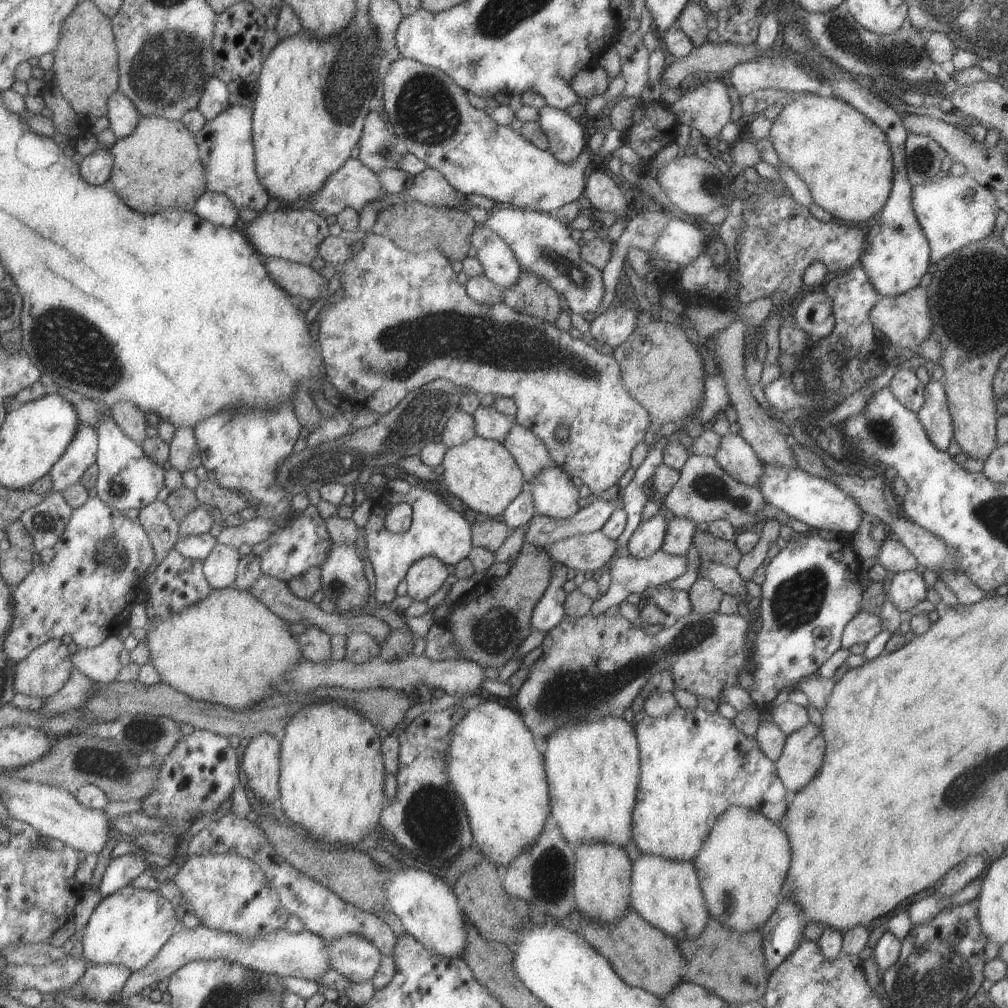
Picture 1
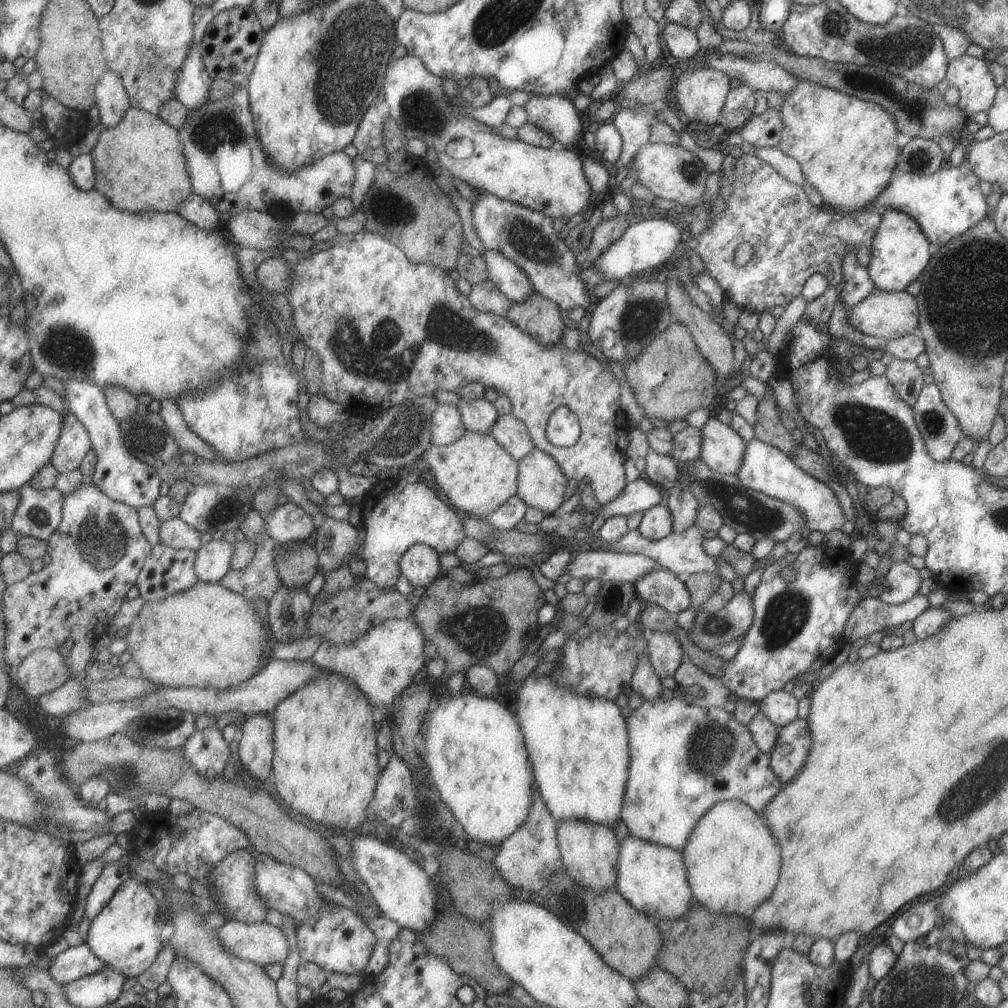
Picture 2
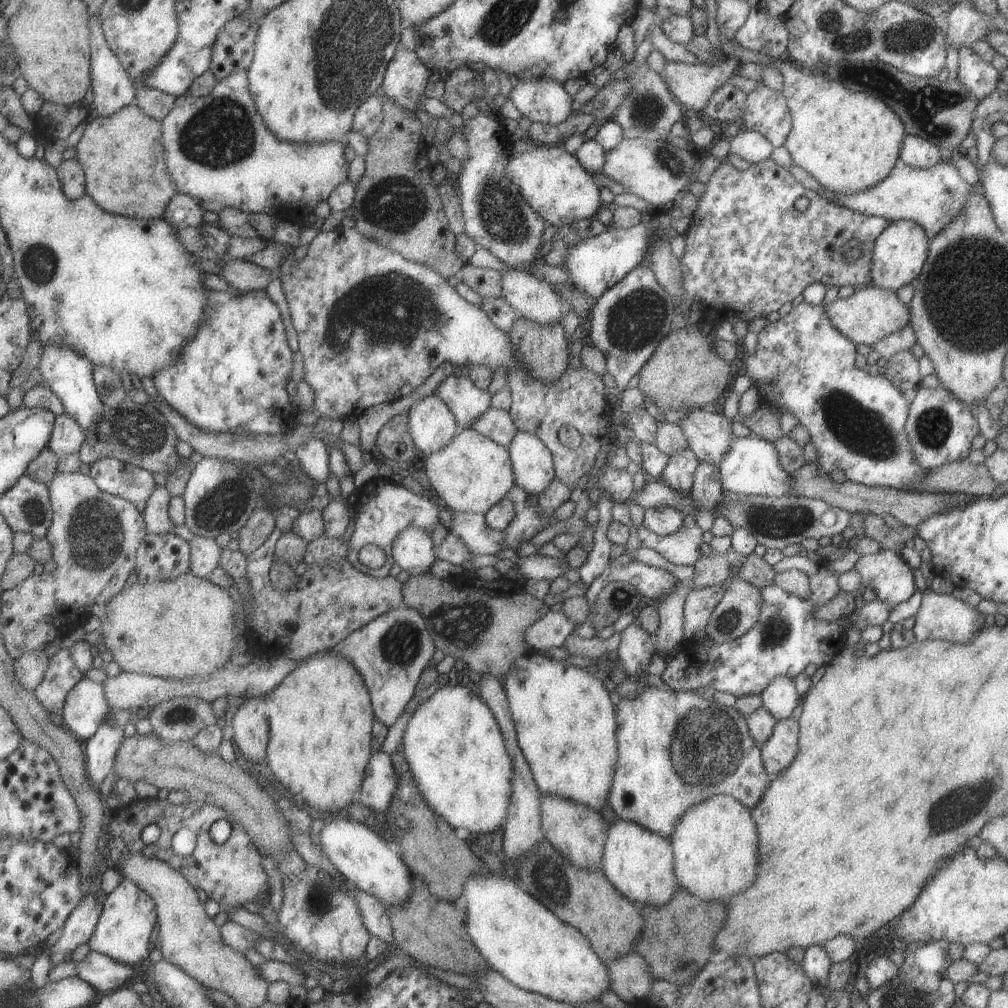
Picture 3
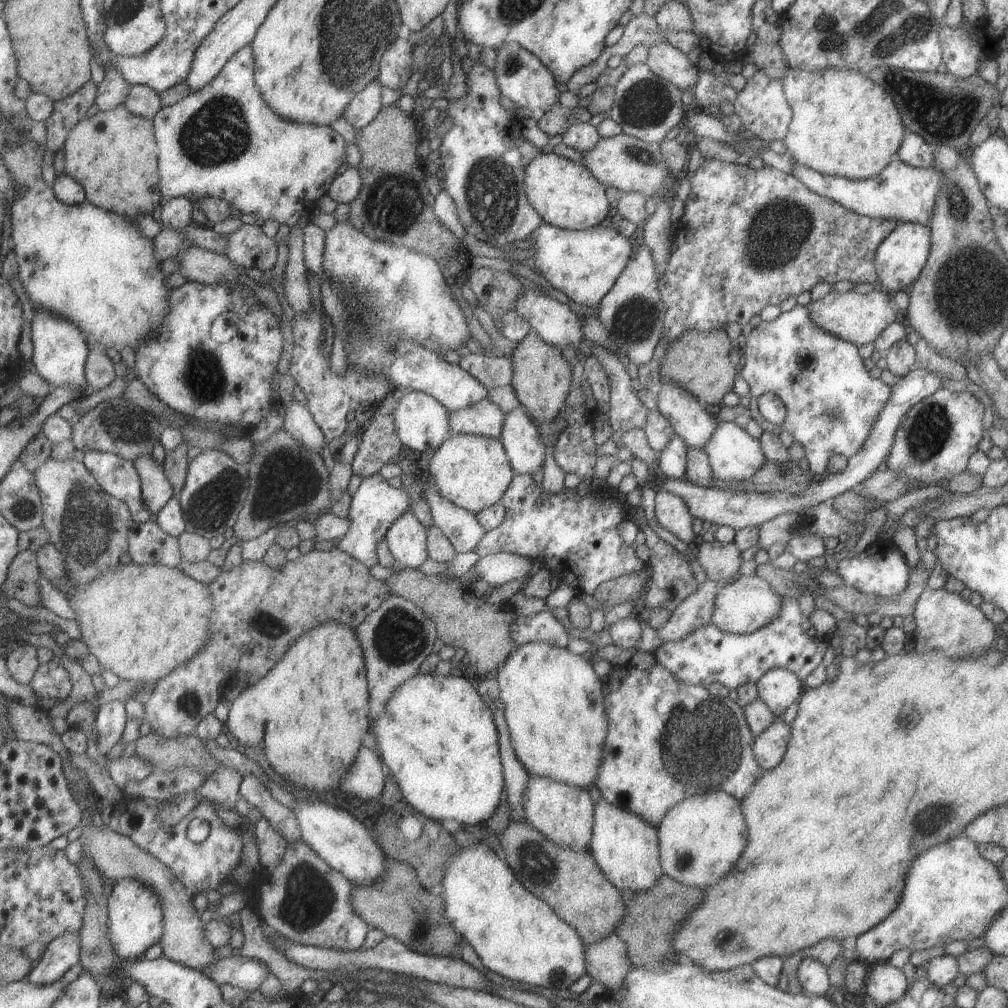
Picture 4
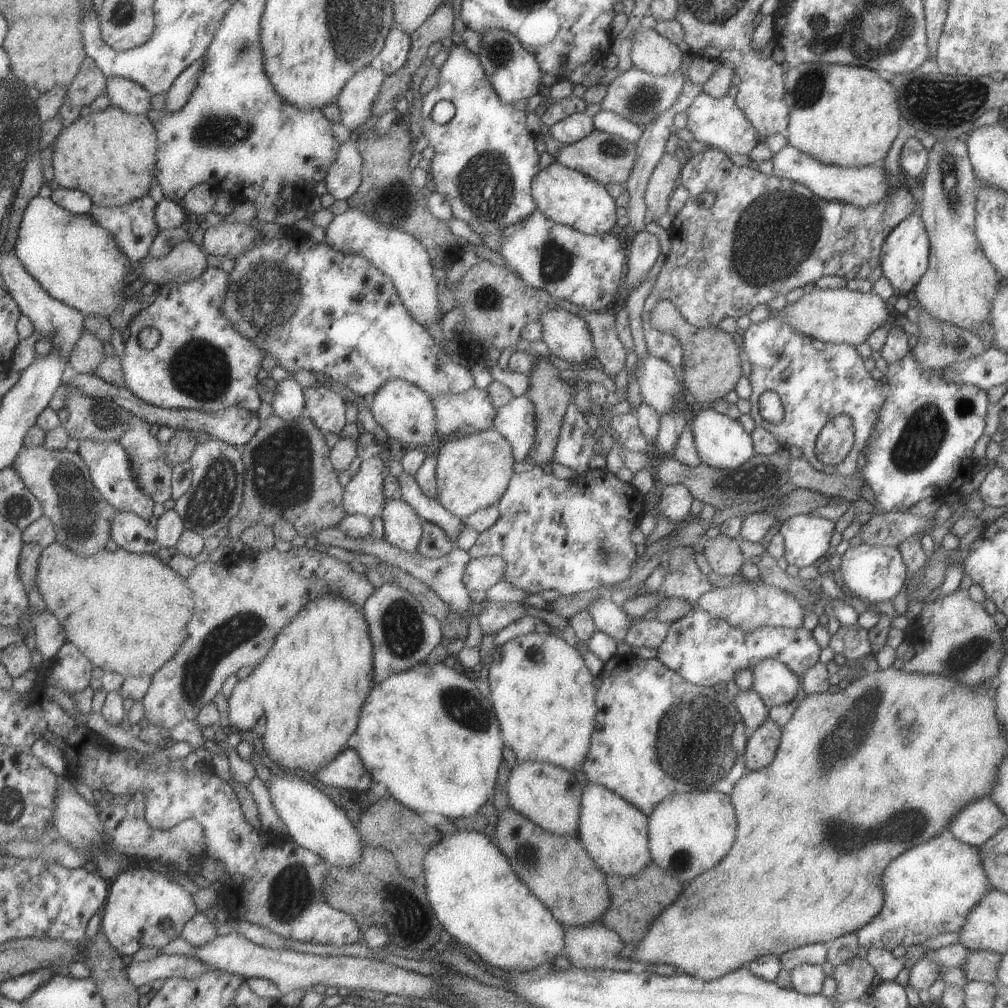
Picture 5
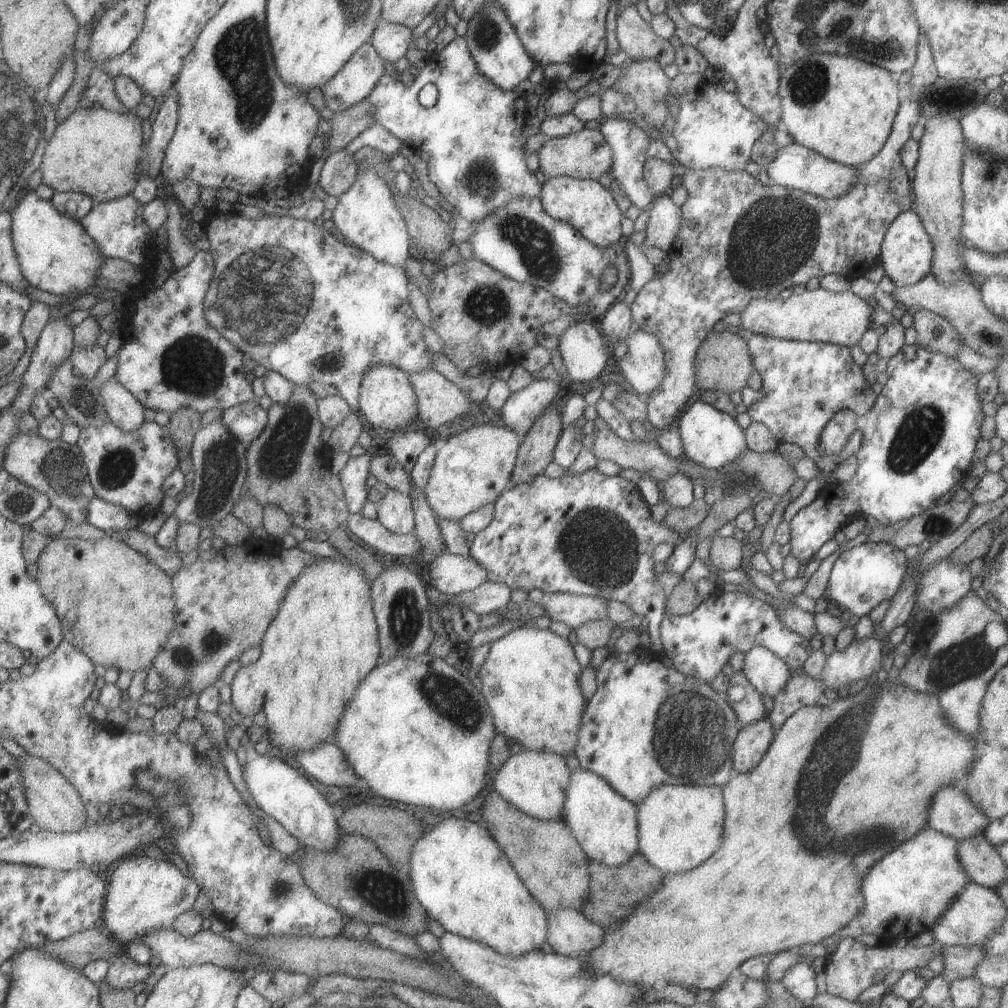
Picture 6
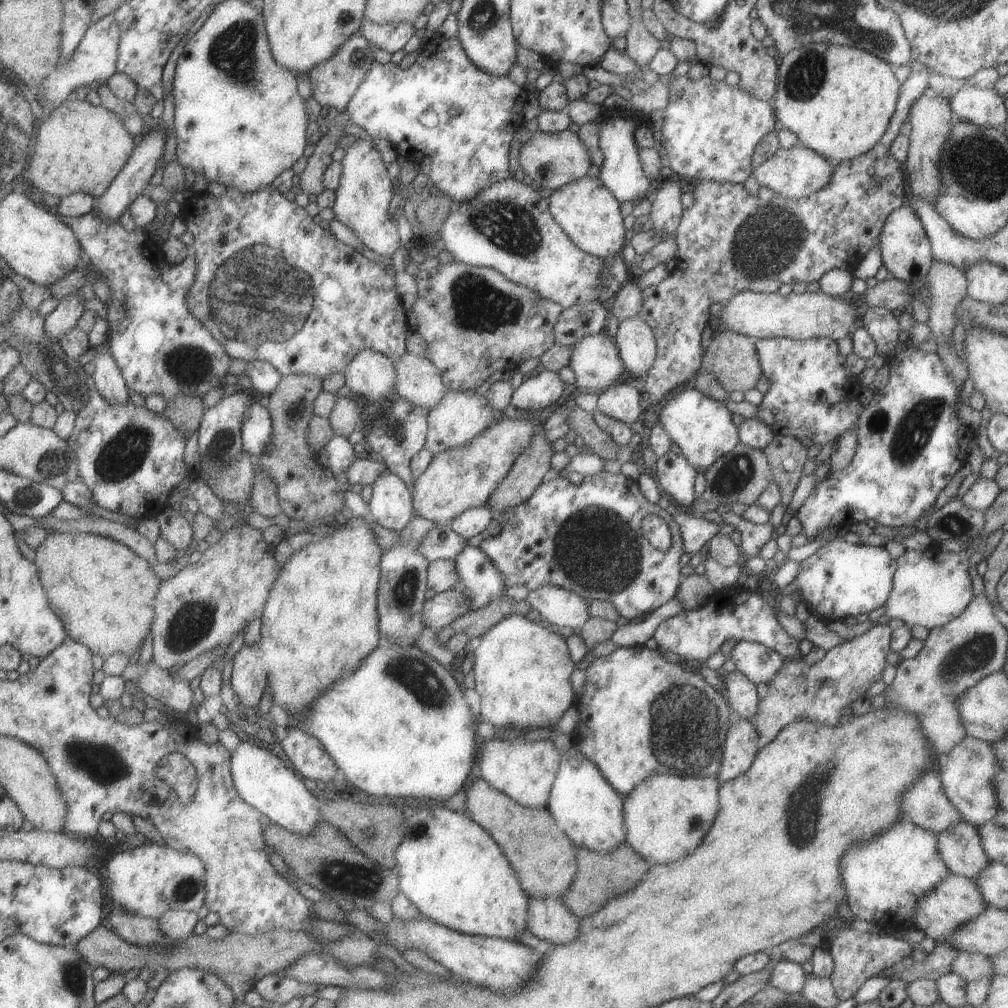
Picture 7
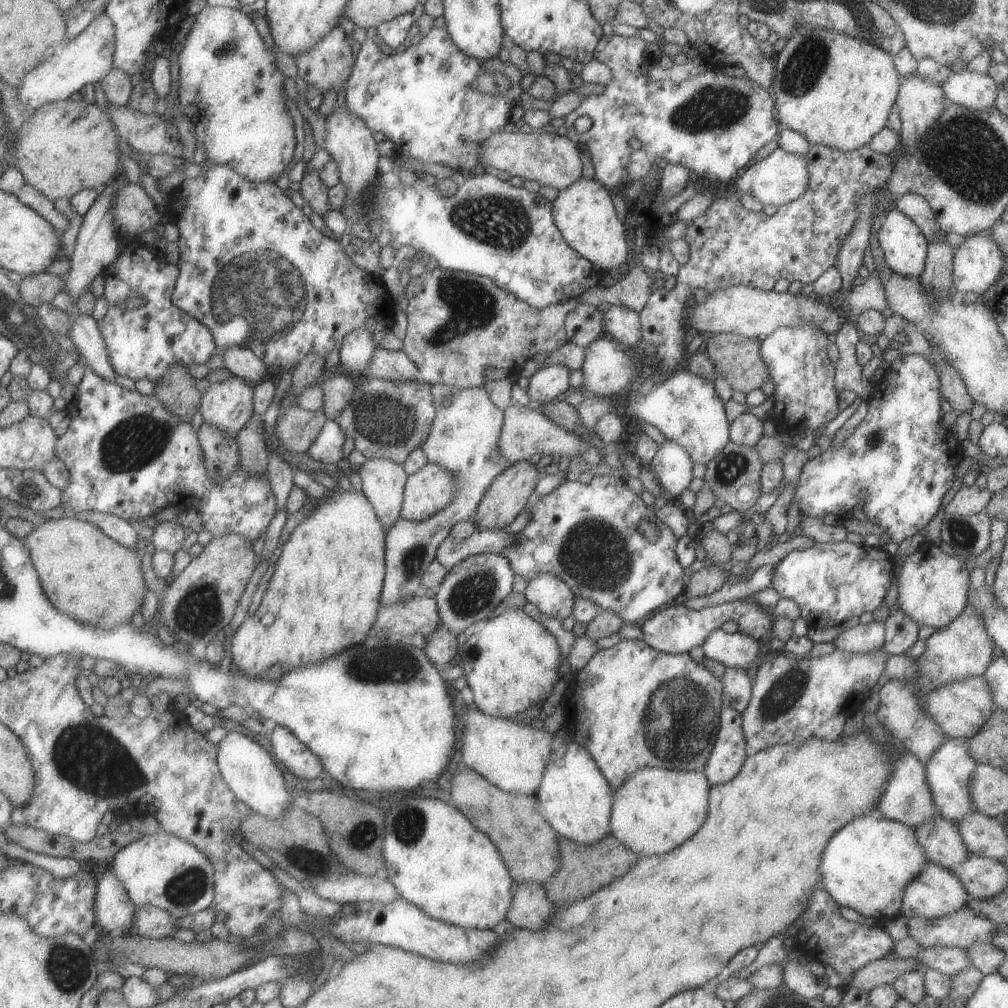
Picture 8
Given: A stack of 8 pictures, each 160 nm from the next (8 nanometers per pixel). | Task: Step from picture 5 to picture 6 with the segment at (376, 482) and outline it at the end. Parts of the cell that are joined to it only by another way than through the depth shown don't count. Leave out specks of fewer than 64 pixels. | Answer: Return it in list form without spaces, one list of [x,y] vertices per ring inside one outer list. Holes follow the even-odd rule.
[[[365,453],[356,458],[349,457],[346,465],[337,475],[350,514],[360,513],[367,501],[368,488],[365,481],[370,475],[368,469],[371,460],[372,456]]]

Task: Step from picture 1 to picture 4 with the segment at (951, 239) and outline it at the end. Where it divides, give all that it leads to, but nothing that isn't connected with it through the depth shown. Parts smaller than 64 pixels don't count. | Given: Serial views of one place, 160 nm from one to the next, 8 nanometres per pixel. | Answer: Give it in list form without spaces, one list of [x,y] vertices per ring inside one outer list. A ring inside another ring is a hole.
[[[791,160],[791,163],[793,163],[791,175],[800,183],[803,183],[811,192],[833,199],[848,211],[856,212],[857,215],[893,219],[899,223],[912,222],[927,225],[931,220],[936,196],[944,179],[941,167],[937,165],[917,168],[899,160],[891,161],[877,176],[858,181],[819,174],[813,169],[795,163],[793,160]]]

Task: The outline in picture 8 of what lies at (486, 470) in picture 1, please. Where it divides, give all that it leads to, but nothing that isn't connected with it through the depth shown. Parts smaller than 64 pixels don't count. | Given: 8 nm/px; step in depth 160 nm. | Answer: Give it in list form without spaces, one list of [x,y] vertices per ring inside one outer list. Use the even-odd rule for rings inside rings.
[[[509,405],[503,411],[502,427],[496,442],[498,453],[506,460],[507,464],[513,464],[525,459],[535,460],[547,454],[558,454],[559,457],[569,458],[575,454],[581,454],[589,445],[575,433],[567,432],[563,427],[553,424],[539,409],[533,405]],[[425,463],[417,472],[407,475],[404,484],[403,502],[400,510],[400,518],[406,521],[419,522],[427,520],[438,510],[443,510],[455,496],[456,484],[451,473],[448,473],[437,463]]]

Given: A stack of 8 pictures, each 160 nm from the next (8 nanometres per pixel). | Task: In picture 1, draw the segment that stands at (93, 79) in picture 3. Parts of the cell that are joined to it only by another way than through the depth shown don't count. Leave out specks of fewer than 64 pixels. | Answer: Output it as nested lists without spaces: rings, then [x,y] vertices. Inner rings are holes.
[[[117,90],[108,98],[106,107],[108,127],[114,136],[117,139],[129,136],[135,130],[140,117],[131,101]]]

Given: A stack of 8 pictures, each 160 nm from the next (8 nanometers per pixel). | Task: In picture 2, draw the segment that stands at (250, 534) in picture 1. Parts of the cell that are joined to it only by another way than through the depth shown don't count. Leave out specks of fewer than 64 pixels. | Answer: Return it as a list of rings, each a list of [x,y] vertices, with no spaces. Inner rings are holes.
[[[293,501],[275,505],[269,512],[263,513],[264,527],[275,544],[289,544],[307,540],[316,530],[312,518]]]

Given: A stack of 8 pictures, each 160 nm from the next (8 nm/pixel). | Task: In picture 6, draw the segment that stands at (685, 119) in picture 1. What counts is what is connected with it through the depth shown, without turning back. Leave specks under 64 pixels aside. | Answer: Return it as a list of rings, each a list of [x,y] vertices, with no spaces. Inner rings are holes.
[[[630,4],[622,9],[616,17],[616,39],[619,50],[625,52],[627,60],[653,59],[662,69],[674,62],[676,48],[653,32],[651,25],[639,16],[636,7]]]

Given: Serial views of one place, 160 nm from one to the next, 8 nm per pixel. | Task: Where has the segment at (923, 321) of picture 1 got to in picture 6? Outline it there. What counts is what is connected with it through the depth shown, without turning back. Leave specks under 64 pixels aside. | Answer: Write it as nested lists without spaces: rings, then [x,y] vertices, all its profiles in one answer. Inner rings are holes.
[[[823,287],[792,294],[788,299],[753,299],[744,308],[739,327],[777,339],[822,342],[851,347],[869,328],[874,304],[853,292],[831,292]]]

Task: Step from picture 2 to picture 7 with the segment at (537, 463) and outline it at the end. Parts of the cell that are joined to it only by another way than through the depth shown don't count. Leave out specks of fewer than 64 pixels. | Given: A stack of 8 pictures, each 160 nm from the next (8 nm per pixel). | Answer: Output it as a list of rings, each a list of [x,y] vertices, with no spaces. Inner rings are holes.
[[[539,372],[512,390],[510,405],[523,410],[543,410],[561,396],[563,384],[556,372]]]

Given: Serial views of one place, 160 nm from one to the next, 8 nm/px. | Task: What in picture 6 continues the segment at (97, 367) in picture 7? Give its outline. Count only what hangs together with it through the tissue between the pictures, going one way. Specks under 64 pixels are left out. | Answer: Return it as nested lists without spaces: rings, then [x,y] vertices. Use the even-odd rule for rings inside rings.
[[[112,376],[99,387],[110,422],[123,432],[133,432],[143,424],[142,404]]]

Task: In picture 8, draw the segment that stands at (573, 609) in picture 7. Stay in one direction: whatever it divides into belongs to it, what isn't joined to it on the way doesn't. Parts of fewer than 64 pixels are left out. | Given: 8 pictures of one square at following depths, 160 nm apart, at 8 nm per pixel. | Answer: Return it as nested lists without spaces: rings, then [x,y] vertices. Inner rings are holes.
[[[539,573],[528,581],[523,593],[527,602],[537,607],[541,614],[556,618],[560,623],[572,616],[575,596],[555,575]]]

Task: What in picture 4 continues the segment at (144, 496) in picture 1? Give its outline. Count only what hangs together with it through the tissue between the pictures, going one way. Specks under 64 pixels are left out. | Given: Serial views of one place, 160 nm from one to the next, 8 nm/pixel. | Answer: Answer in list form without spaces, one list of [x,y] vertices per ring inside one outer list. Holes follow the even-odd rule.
[[[35,308],[30,329],[32,338],[31,368],[51,387],[72,386],[85,389],[85,396],[89,395],[90,391],[88,391],[84,375],[84,364],[89,348],[81,331],[72,322],[44,310],[37,311]],[[85,451],[82,463],[103,492],[128,506],[133,523],[149,521],[151,513],[143,504],[141,481],[131,461],[111,453]]]

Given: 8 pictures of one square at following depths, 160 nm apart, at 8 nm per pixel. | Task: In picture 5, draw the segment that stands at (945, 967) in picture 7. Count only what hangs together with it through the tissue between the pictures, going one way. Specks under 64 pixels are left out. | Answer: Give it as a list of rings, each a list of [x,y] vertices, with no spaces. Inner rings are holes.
[[[970,951],[966,963],[961,968],[968,981],[1001,986],[996,975],[1001,957],[1000,954],[991,951]]]

